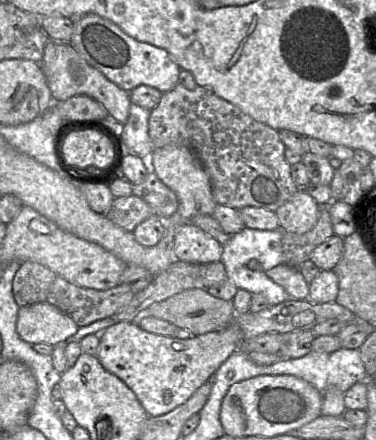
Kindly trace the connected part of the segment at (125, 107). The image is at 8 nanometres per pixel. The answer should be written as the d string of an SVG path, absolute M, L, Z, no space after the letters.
M47 40L40 65L46 77L53 103L76 95L87 95L103 105L115 125L123 126L128 120L131 105L129 93L91 66L70 43Z

